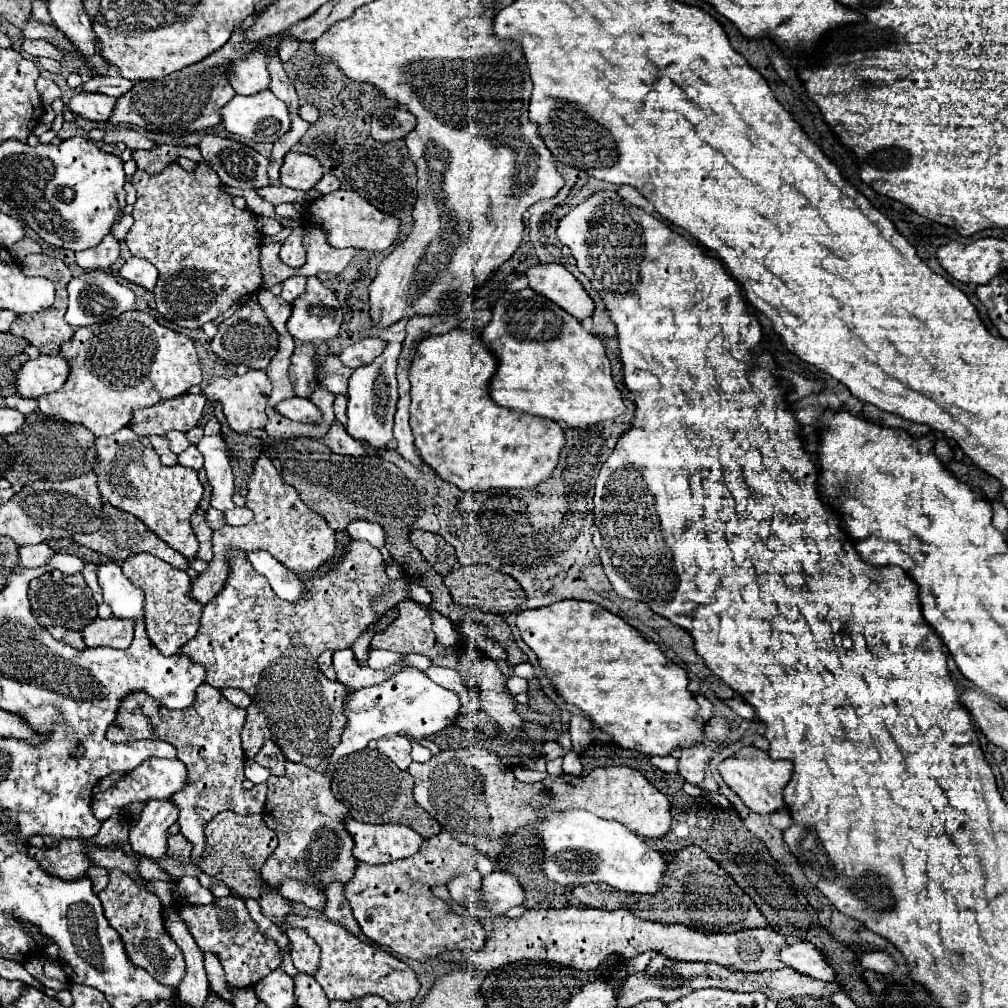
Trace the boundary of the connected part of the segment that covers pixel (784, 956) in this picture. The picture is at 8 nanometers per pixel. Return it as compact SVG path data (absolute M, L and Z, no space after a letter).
M795 940L795 942L787 944L779 952L779 956L789 968L793 968L801 974L807 974L811 978L817 978L823 982L833 982L837 978L835 970L831 968L831 964L825 958L825 954L811 942Z

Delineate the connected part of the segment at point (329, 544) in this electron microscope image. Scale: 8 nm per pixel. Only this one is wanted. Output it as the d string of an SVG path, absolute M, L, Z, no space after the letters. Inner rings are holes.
M261 456L255 462L253 474L247 482L247 508L253 510L255 518L245 526L221 526L213 532L213 552L215 558L209 562L207 572L199 574L193 582L195 600L207 604L219 594L229 576L229 556L233 550L253 552L267 550L273 558L277 558L283 566L287 566L295 574L313 572L323 566L335 554L335 530L327 524L323 516L313 512L297 494L297 490L283 482L281 474L275 470L273 460L269 456Z

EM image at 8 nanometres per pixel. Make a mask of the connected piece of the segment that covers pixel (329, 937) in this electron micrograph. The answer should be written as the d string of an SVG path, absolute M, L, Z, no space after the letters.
M287 914L283 924L279 924L281 930L289 928L301 928L309 934L309 938L315 940L315 944L321 948L321 964L315 974L315 980L321 984L329 1000L357 1000L361 996L381 996L389 1004L393 1002L405 1002L413 1000L419 992L419 982L415 972L399 958L385 950L377 950L361 942L357 936L349 934L343 926L323 920L323 918L303 918L297 914Z

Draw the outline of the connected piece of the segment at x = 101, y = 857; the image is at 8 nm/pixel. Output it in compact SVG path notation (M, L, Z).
M89 848L89 858L93 858L93 862L105 870L113 870L119 868L123 872L127 872L131 878L137 880L137 884L141 884L141 874L137 872L137 862L135 858L123 854L123 850L117 848Z

